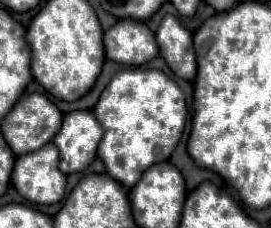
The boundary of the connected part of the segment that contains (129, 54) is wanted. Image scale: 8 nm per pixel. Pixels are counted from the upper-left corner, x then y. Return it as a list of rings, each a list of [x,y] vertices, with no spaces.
[[[121,19],[105,31],[107,59],[123,65],[145,65],[157,57],[157,41],[153,31],[135,19]]]

